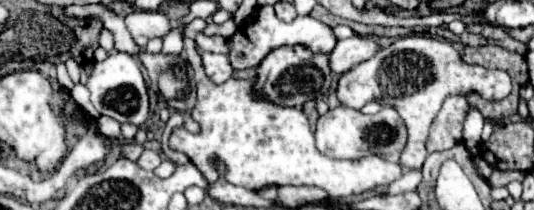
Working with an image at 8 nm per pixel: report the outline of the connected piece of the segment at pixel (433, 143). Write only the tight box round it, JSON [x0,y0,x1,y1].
[428,95,470,151]

